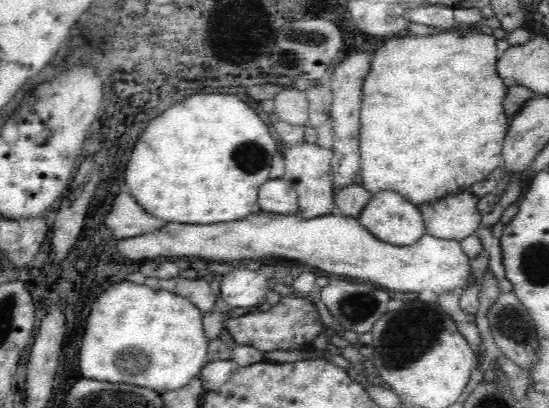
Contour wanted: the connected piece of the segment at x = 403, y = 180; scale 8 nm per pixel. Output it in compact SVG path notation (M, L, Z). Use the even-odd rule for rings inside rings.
M478 28L476 32L442 32L427 36L404 35L404 37L388 37L388 41L373 53L370 71L366 74L362 84L362 107L360 110L359 152L360 152L360 181L364 189L372 195L378 191L397 191L403 195L416 208L423 204L432 204L450 193L466 191L476 182L488 177L488 174L496 167L502 165L501 151L503 141L508 129L509 118L506 117L502 107L508 83L502 76L498 76L499 54L496 49L496 38L482 34Z

